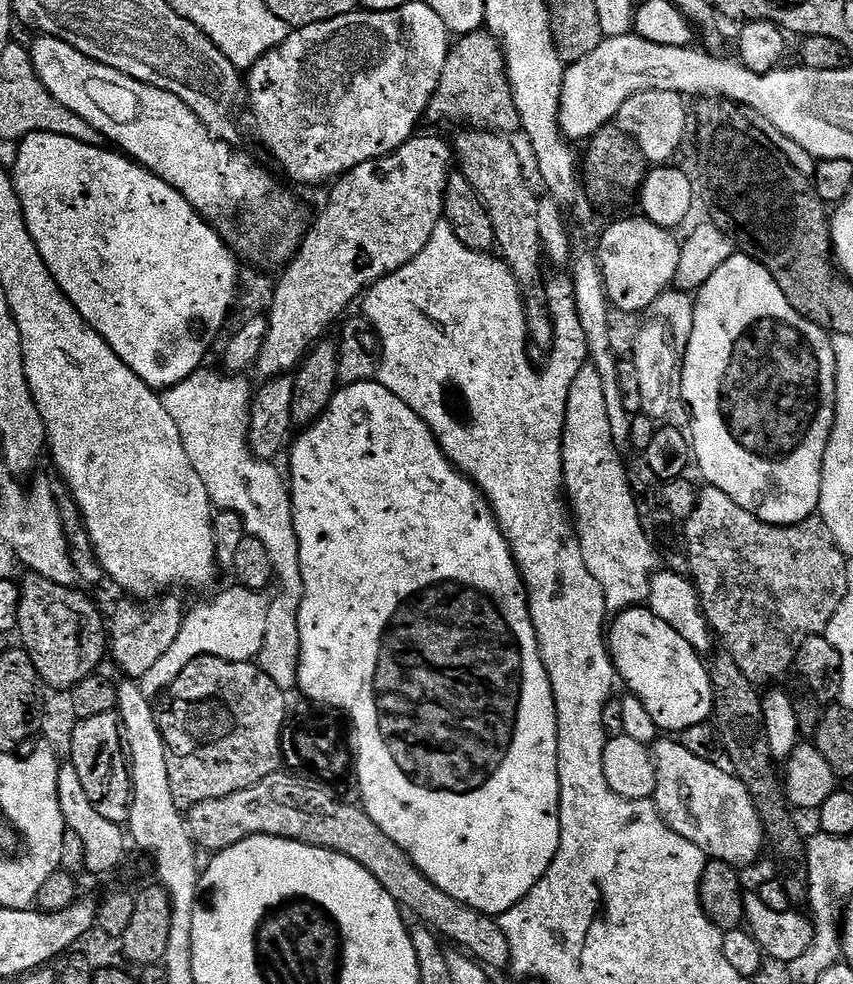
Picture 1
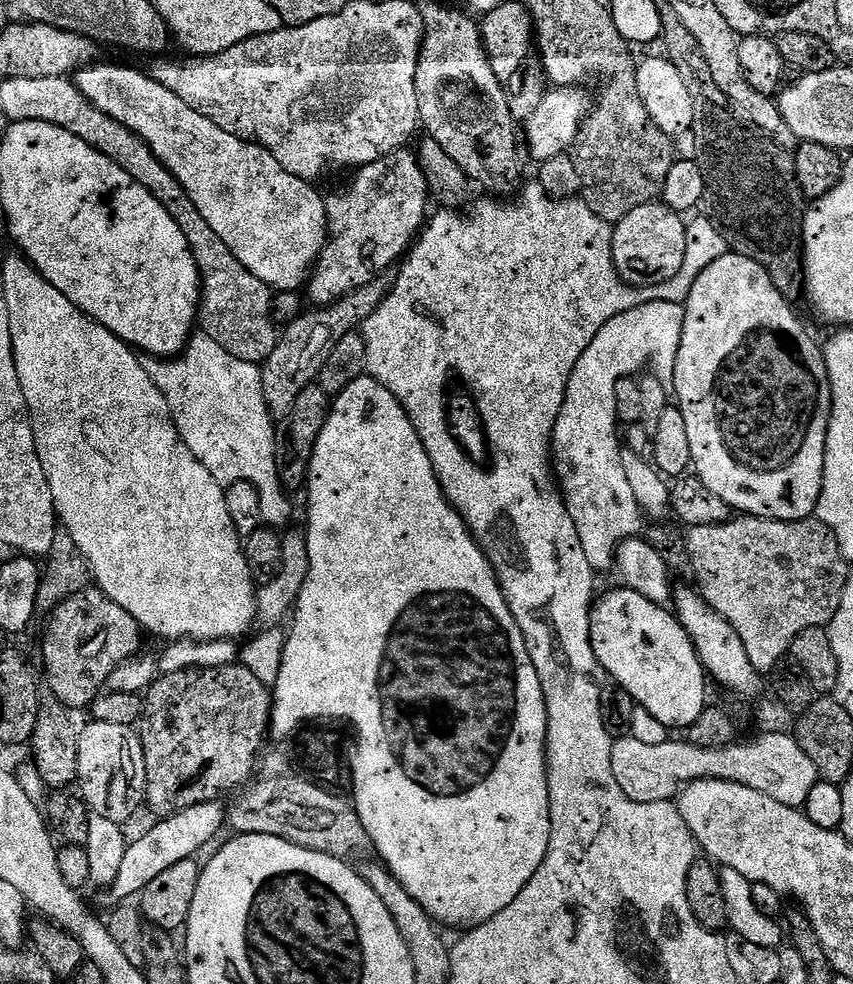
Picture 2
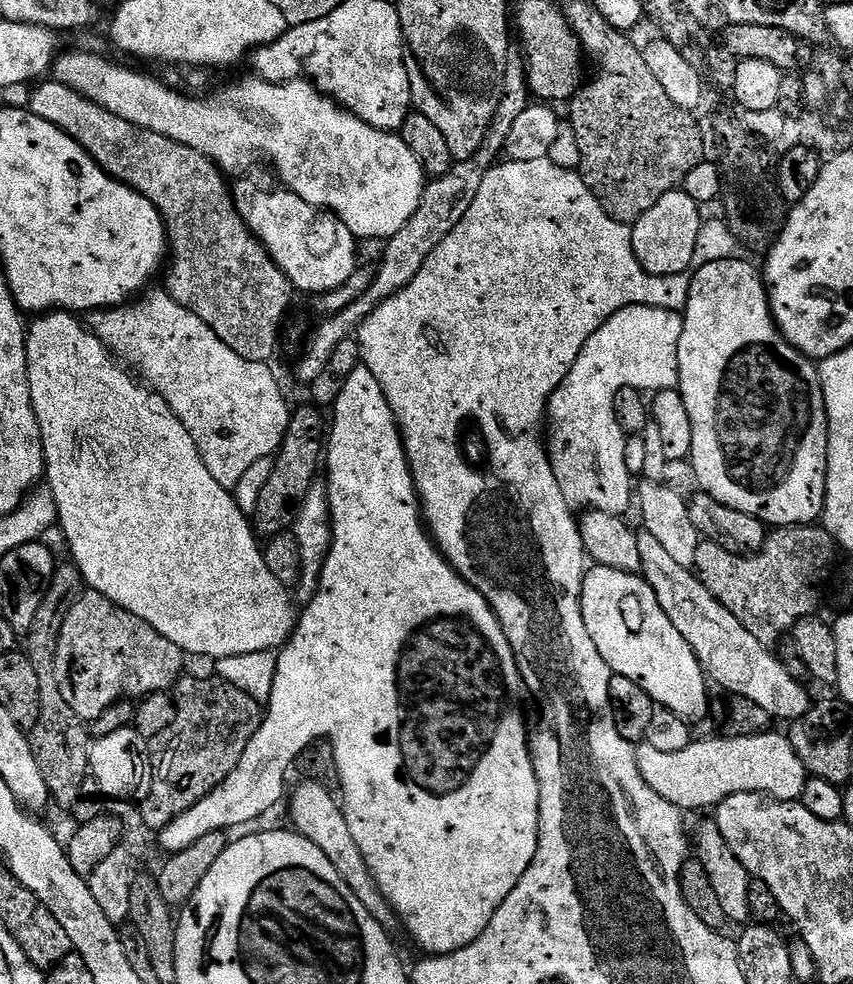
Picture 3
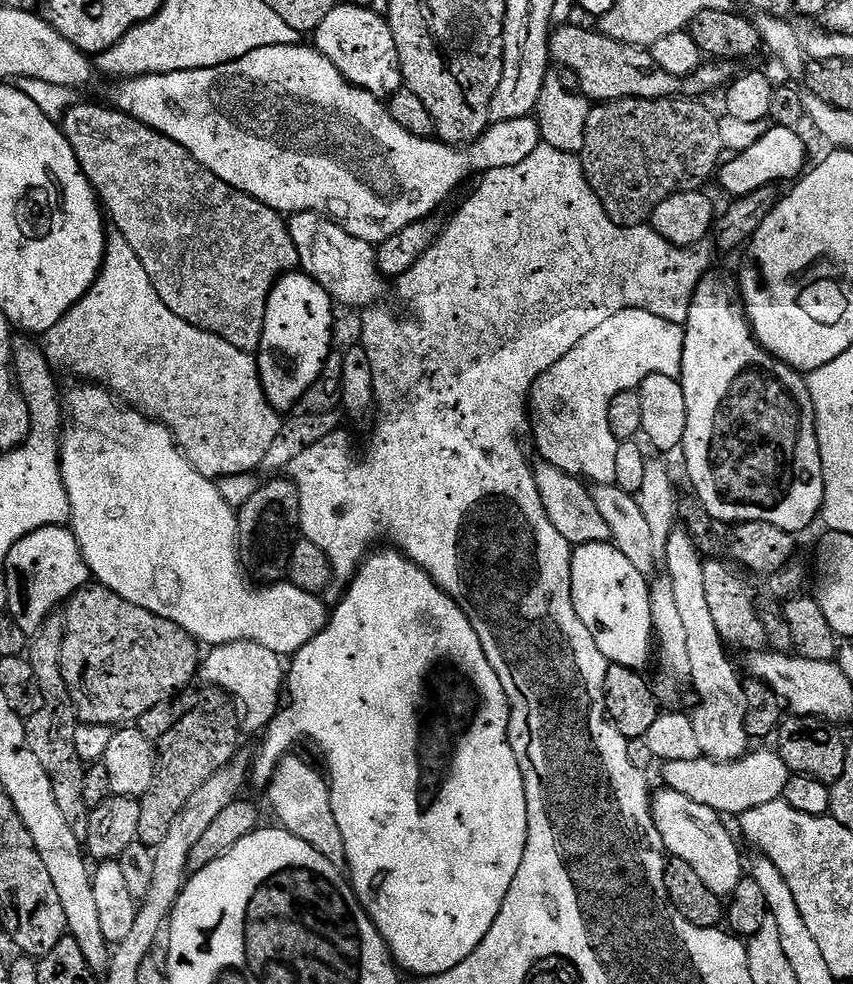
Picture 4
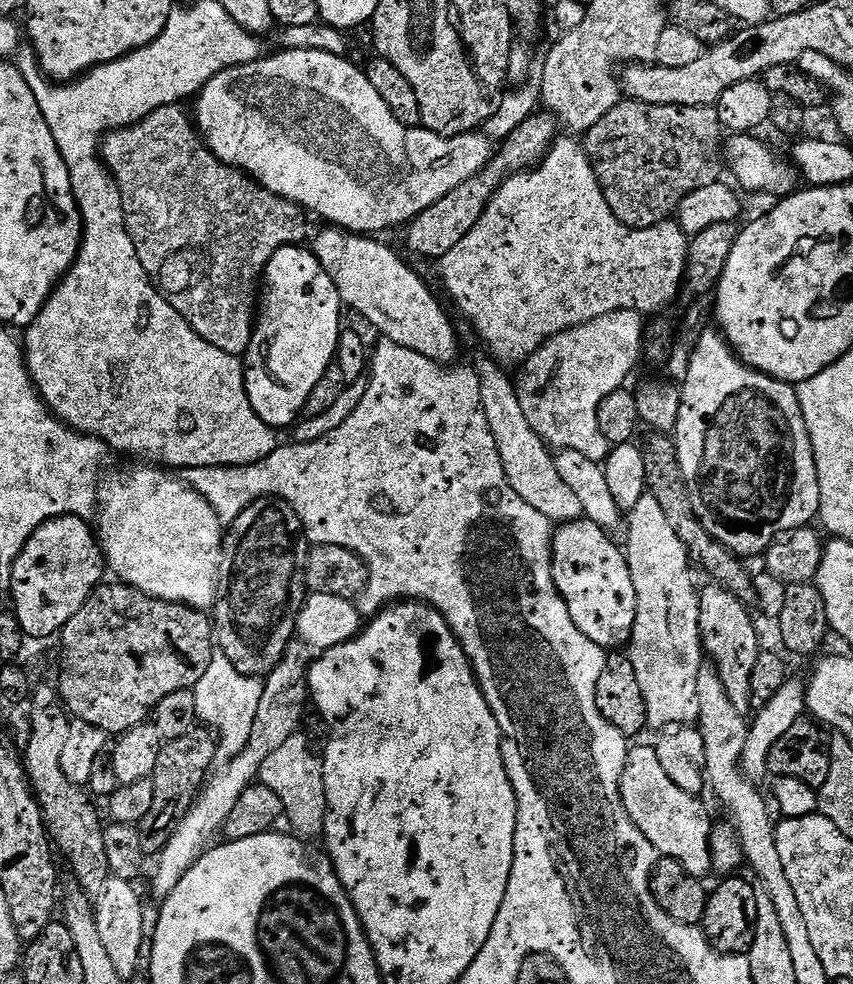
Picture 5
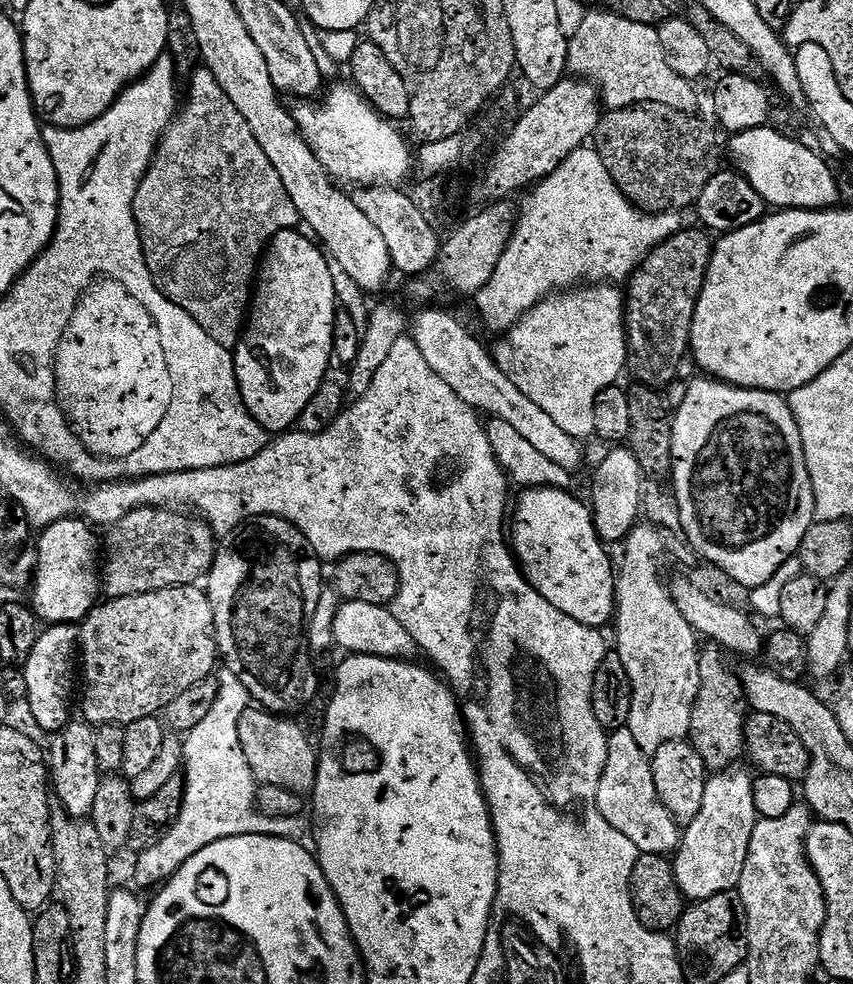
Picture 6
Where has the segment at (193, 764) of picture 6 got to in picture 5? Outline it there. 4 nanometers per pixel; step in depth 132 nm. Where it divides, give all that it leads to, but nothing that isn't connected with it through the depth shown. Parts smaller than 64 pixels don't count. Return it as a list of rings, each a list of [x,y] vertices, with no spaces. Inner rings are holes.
[[[222,654],[213,655],[206,674],[195,686],[196,715],[201,725],[207,726],[218,741],[218,756],[221,761],[234,759],[250,742],[250,732],[254,730],[254,714],[258,714],[258,702],[262,699],[263,683],[255,676],[242,674]]]

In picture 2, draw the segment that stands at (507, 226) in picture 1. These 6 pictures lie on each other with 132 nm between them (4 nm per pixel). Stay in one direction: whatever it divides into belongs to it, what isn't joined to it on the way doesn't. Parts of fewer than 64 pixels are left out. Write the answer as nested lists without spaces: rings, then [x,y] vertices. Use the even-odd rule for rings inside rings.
[[[440,4],[423,5],[424,41],[420,47],[420,62],[416,75],[418,114],[423,131],[428,131],[425,132],[427,139],[438,142],[438,146],[442,146],[442,150],[446,150],[446,154],[450,154],[450,158],[454,158],[454,162],[462,166],[473,185],[480,187],[481,184],[488,191],[485,193],[493,197],[508,198],[517,191],[521,183],[522,148],[521,145],[520,148],[516,145],[518,121],[512,116],[505,85],[500,83],[490,66],[490,58],[484,49],[484,39],[480,33],[480,24],[472,21],[473,17],[467,11],[464,12],[451,12]]]

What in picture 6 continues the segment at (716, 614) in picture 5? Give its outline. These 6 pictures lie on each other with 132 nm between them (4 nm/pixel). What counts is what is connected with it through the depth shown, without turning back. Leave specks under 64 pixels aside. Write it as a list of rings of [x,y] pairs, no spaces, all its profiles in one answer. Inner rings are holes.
[[[705,647],[700,654],[700,699],[697,700],[694,708],[694,718],[688,731],[687,739],[698,750],[698,758],[702,758],[705,769],[709,773],[717,774],[731,769],[732,764],[739,756],[745,755],[744,747],[744,725],[750,709],[744,698],[744,687],[740,684],[739,675],[735,671],[728,669],[728,664],[724,661],[725,653],[719,647]]]

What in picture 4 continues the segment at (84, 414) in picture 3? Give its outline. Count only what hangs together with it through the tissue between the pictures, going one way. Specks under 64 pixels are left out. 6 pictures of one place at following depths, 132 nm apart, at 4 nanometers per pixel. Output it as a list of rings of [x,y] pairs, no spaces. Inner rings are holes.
[[[96,384],[78,386],[80,387],[72,388],[69,392],[67,389],[66,392],[66,419],[62,425],[60,438],[60,469],[66,494],[70,498],[72,511],[70,527],[95,583],[114,590],[114,594],[126,598],[126,602],[134,602],[134,606],[142,606],[142,610],[150,610],[150,614],[158,614],[158,618],[166,618],[174,622],[179,628],[189,632],[201,645],[215,646],[249,640],[266,646],[266,650],[274,650],[281,658],[295,656],[298,650],[302,650],[302,646],[306,646],[306,642],[313,640],[326,627],[330,615],[329,605],[324,605],[317,593],[307,592],[287,582],[272,582],[267,586],[251,588],[238,551],[237,513],[228,505],[226,498],[222,498],[219,487],[202,474],[198,474],[198,470],[194,470],[194,466],[184,455],[176,439],[172,437],[171,430],[164,424],[159,424],[156,420],[145,416],[144,413],[137,412],[131,406],[122,406],[121,401],[102,386]]]

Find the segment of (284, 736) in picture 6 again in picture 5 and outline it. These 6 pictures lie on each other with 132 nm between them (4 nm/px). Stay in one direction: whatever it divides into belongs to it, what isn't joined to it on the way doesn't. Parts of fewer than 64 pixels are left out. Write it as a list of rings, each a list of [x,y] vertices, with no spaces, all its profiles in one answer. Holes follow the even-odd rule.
[[[297,734],[286,738],[278,750],[264,762],[258,777],[259,783],[270,786],[274,794],[278,794],[284,807],[284,816],[292,823],[292,832],[297,837],[323,837],[324,819],[328,813],[328,799],[326,798],[326,782],[324,781],[324,765],[321,757],[312,753],[308,740],[304,734]]]

